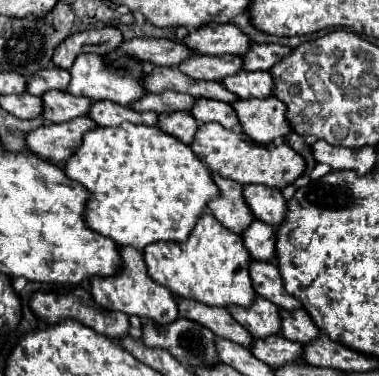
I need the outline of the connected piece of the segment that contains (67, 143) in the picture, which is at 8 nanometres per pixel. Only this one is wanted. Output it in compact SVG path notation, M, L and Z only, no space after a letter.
M78 117L68 123L58 123L58 125L46 125L30 131L26 135L28 147L40 155L42 159L48 161L68 161L78 145L82 143L84 133L96 129L94 121L90 117Z

